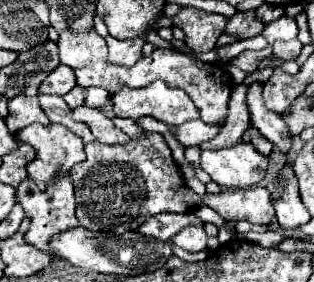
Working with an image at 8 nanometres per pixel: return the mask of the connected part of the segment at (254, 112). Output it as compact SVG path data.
M255 82L249 88L247 94L247 108L251 112L253 128L257 128L269 142L273 142L283 154L289 154L291 150L291 136L289 128L285 128L285 122L279 114L273 114L265 108L263 96L261 96L261 84Z

